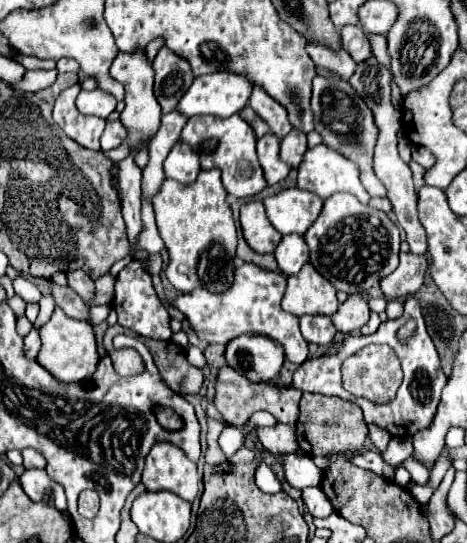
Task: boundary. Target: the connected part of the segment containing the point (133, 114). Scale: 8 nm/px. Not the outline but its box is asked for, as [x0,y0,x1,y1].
[106,50,160,162]

